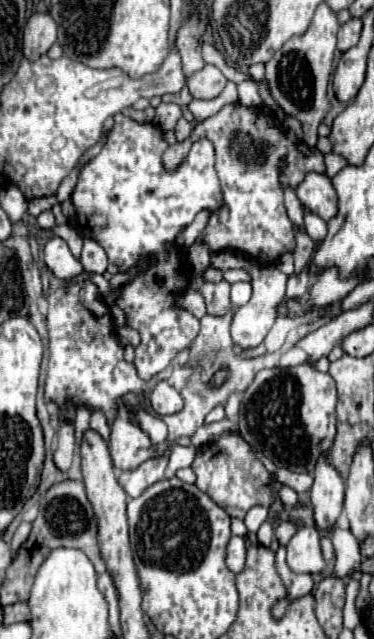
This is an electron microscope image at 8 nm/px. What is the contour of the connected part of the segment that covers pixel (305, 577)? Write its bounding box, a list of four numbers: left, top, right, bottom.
[275,546,313,602]

